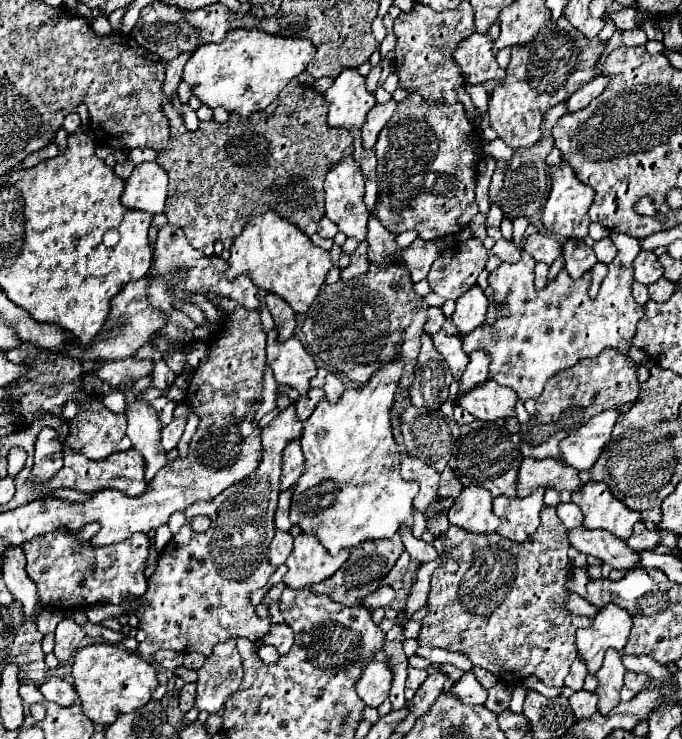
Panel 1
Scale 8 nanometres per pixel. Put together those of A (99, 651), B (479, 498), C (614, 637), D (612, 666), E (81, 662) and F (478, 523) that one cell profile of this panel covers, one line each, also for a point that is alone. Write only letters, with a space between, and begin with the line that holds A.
A E
B F
C
D

